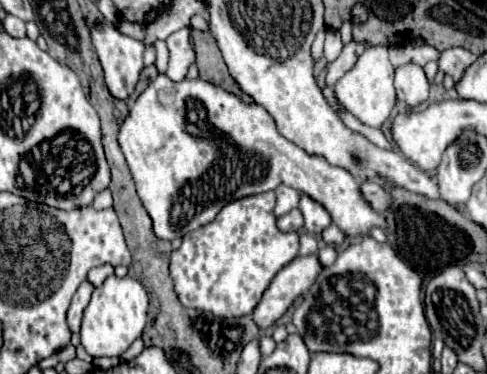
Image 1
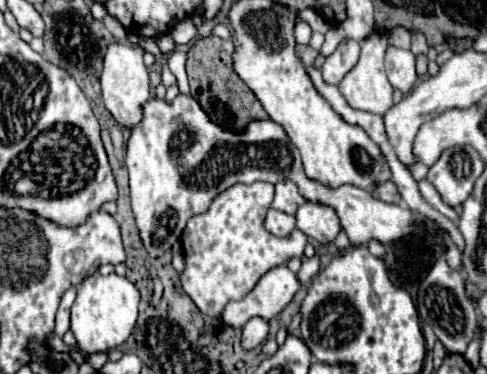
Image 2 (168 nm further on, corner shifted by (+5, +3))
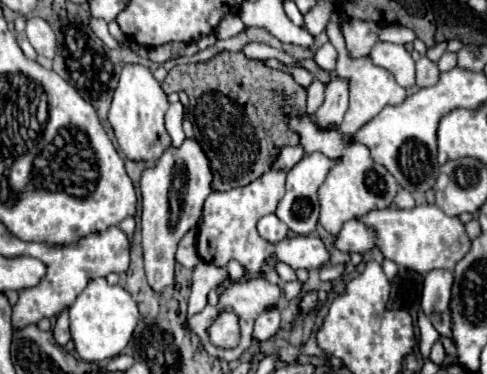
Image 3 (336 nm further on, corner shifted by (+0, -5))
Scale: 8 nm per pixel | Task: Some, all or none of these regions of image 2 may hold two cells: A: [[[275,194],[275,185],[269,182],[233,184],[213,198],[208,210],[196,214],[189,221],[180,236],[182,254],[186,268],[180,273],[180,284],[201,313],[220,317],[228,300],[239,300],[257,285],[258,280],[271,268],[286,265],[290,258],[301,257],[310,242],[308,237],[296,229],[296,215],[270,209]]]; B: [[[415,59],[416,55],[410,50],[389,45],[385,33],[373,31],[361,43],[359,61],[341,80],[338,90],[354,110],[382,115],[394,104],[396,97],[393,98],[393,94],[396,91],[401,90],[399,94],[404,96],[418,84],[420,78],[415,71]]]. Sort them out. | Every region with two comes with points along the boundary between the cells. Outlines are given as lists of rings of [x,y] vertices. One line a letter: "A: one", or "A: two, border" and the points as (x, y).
A: two, border (270, 209), (263, 216), (263, 224), (271, 233), (283, 236), (295, 229)
B: two, border (390, 45), (384, 51), (383, 67), (388, 81), (396, 90)

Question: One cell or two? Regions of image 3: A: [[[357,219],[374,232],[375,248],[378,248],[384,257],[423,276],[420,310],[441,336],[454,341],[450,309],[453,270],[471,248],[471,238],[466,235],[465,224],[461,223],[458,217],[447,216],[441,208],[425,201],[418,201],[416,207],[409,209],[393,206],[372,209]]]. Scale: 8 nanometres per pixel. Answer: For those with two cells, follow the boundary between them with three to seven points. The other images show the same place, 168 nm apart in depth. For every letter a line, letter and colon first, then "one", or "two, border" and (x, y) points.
A: two, border (452, 271), (445, 268), (434, 268), (423, 276)

